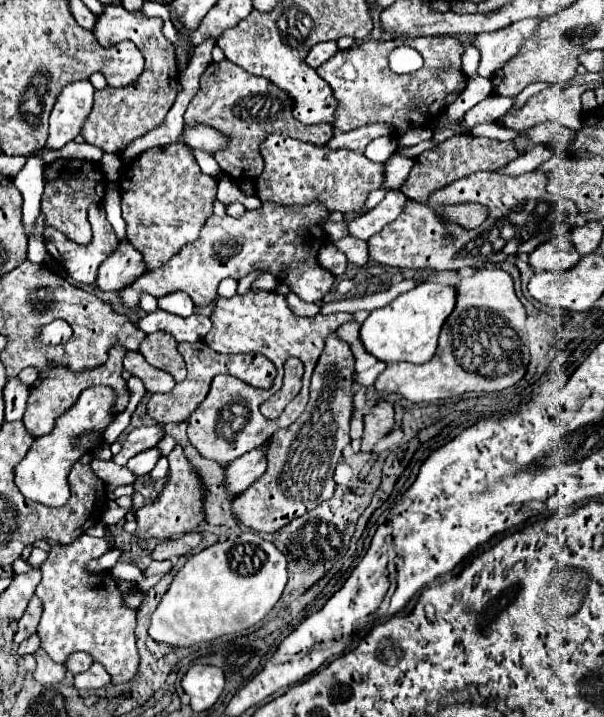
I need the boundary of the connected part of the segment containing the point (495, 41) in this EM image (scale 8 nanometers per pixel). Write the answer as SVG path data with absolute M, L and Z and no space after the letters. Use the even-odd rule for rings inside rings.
M523 19L509 27L503 27L493 33L481 33L473 39L473 43L481 51L481 61L477 73L481 77L491 77L495 69L501 69L505 61L509 61L521 47L525 39L529 39L537 27L539 19Z

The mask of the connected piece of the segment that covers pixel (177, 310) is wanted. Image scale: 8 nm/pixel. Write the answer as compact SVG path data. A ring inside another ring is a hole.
M183 291L169 293L169 295L161 297L161 299L159 299L159 309L167 311L167 313L173 313L173 315L179 315L179 317L189 317L189 315L195 313L193 301L191 301L189 295L183 293Z

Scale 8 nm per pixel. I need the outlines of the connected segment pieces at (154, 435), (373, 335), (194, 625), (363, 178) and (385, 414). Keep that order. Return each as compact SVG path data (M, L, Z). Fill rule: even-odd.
M151 425L151 427L139 427L139 429L133 429L125 443L123 443L123 449L113 455L113 461L117 465L125 465L133 455L145 451L145 449L151 449L155 447L161 439L163 439L163 427L161 425Z
M423 281L415 289L401 293L389 305L371 311L369 317L363 321L359 339L365 351L383 363L393 361L409 361L415 365L427 363L435 355L439 331L455 307L455 297L457 293L453 287L437 285L431 281Z
M257 533L215 543L187 559L151 615L149 637L171 647L191 647L259 623L287 583L287 559Z
M271 133L265 137L261 143L261 155L265 169L255 179L255 193L261 201L273 201L279 205L307 205L319 201L329 211L357 211L367 195L381 187L383 181L383 163L373 163L363 153L317 147L285 135Z
M379 401L371 413L365 415L365 433L361 439L361 451L369 453L379 439L383 439L387 433L391 433L395 419L395 411L389 401Z

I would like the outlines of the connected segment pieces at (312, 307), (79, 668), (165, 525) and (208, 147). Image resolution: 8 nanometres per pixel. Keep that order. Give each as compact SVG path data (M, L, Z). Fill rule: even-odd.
M289 293L285 299L287 299L289 309L293 309L293 313L299 315L299 317L313 317L313 315L319 313L319 305L317 303L305 303L295 293Z
M79 651L79 653L73 653L73 655L67 659L65 667L67 667L67 669L73 673L73 675L77 675L77 673L87 671L87 669L91 667L91 663L93 663L93 657L89 657L87 653Z
M173 447L173 451L167 455L169 459L169 485L161 491L159 499L153 505L145 505L143 509L137 509L135 519L137 519L137 529L135 537L137 539L171 539L179 537L187 531L195 531L197 525L203 521L203 511L201 511L201 499L203 499L203 485L199 477L193 473L191 465L187 463L183 449Z
M195 125L195 127L183 129L183 141L189 147L197 147L197 149L209 151L211 155L227 145L227 137L223 133L219 133L217 129L205 127L205 125Z

